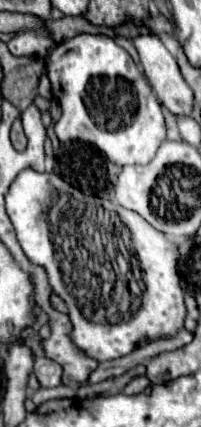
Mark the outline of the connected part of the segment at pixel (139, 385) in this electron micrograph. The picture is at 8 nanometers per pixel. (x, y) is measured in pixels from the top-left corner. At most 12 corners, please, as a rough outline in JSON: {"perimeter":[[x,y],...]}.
{"perimeter":[[136,377],[126,385],[124,395],[142,393],[150,381],[146,377]]}

